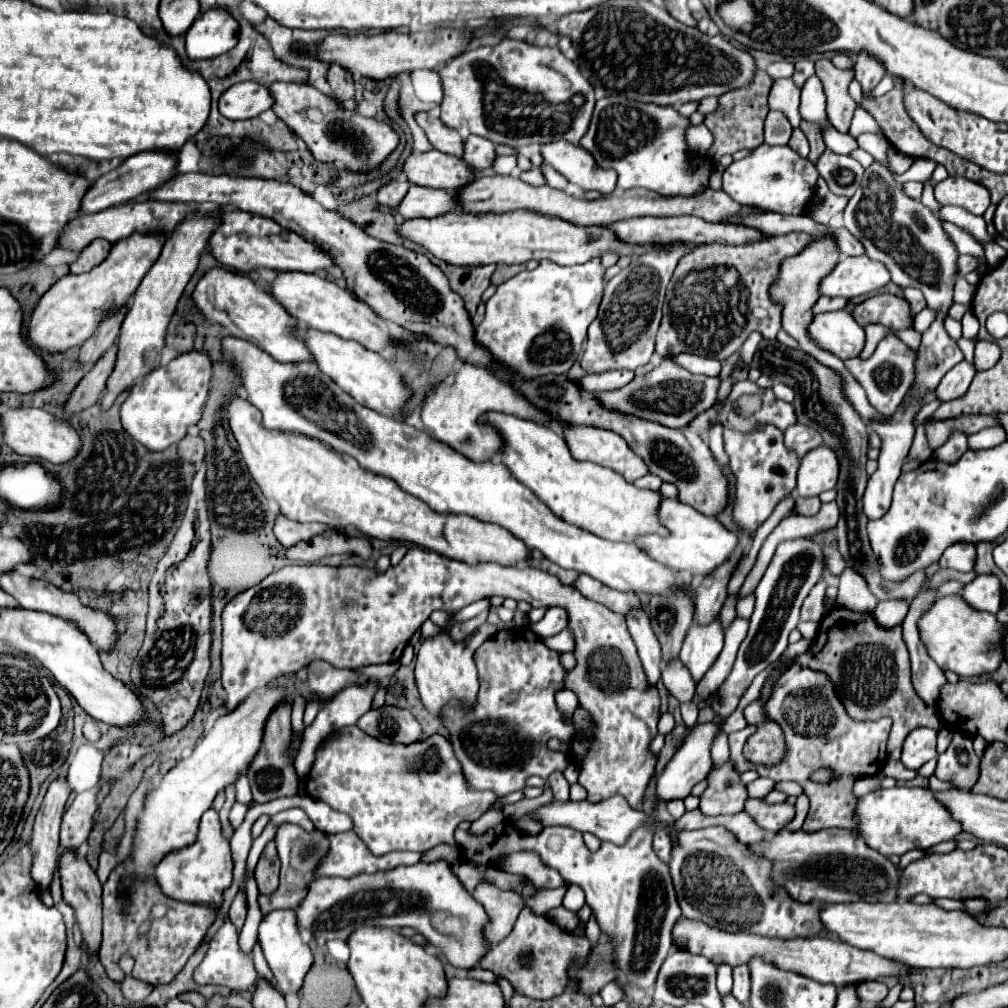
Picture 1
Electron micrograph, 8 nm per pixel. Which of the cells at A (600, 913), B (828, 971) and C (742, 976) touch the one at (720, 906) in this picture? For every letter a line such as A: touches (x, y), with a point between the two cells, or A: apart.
A: touches (677, 898)
B: touches (749, 932)
C: apart

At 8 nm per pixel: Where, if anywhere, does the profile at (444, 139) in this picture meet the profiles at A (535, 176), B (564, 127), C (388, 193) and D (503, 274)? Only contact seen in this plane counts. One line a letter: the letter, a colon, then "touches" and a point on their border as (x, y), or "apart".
A: apart
B: touches (447, 125)
C: apart
D: apart

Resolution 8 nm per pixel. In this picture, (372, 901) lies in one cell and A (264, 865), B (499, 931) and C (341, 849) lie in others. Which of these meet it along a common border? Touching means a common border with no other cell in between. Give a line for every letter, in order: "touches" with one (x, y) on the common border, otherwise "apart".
A: apart
B: touches (487, 916)
C: touches (369, 873)

